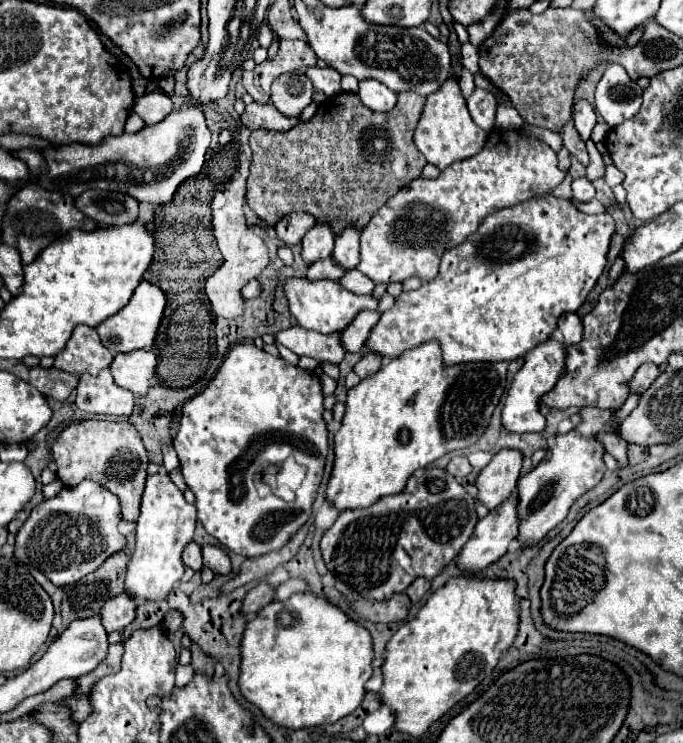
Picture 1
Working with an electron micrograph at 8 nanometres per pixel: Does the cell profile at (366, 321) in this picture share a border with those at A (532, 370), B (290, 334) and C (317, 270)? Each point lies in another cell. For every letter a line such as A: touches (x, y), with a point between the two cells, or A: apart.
A: apart
B: touches (341, 343)
C: apart

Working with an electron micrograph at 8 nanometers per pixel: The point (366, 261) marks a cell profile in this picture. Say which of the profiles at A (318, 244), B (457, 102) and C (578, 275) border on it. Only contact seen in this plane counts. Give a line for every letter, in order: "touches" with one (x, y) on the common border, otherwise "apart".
A: apart
B: touches (468, 156)
C: touches (477, 229)

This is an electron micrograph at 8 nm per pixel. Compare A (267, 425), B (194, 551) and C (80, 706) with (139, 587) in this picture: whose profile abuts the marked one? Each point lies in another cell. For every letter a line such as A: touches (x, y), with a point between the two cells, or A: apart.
A: touches (196, 511)
B: touches (181, 554)
C: apart

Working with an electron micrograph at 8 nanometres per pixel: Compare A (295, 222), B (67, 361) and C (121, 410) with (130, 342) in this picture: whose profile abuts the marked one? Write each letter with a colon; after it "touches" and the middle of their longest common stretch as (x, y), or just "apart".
A: apart
B: touches (103, 344)
C: apart

